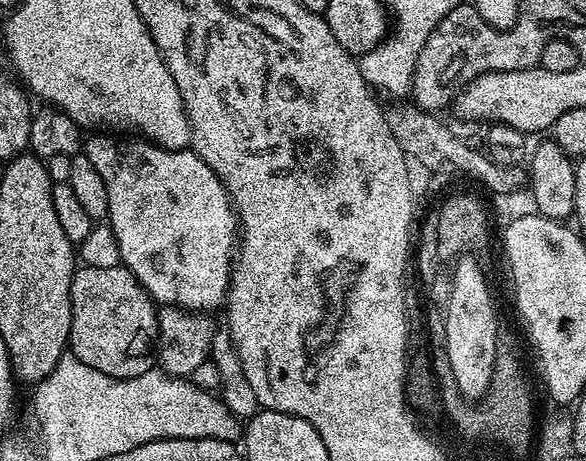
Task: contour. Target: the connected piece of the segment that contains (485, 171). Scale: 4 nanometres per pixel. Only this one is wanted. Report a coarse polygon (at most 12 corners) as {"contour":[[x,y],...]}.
{"contour":[[422,108],[386,109],[389,130],[428,173],[460,172],[494,195],[528,183]]}

